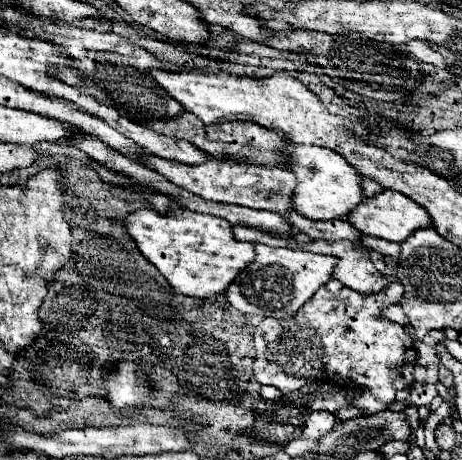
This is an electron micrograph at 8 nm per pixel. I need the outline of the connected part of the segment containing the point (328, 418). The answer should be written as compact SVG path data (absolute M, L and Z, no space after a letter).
M314 411L306 419L302 435L308 437L308 439L320 439L326 433L330 433L330 429L334 427L334 423L336 423L334 413L330 413L330 411Z

